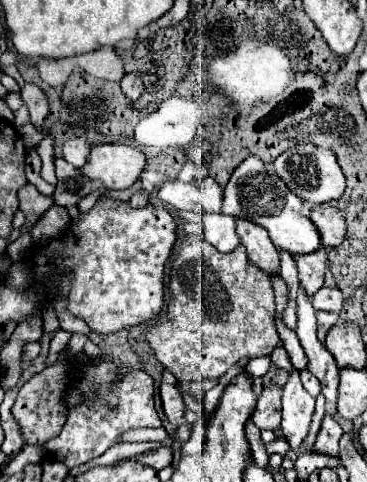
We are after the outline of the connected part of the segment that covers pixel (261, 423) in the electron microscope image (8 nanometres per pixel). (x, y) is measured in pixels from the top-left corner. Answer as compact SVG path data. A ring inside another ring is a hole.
M264 388L264 392L258 396L256 412L252 416L252 422L260 430L276 430L280 426L280 398L282 392L278 388Z

